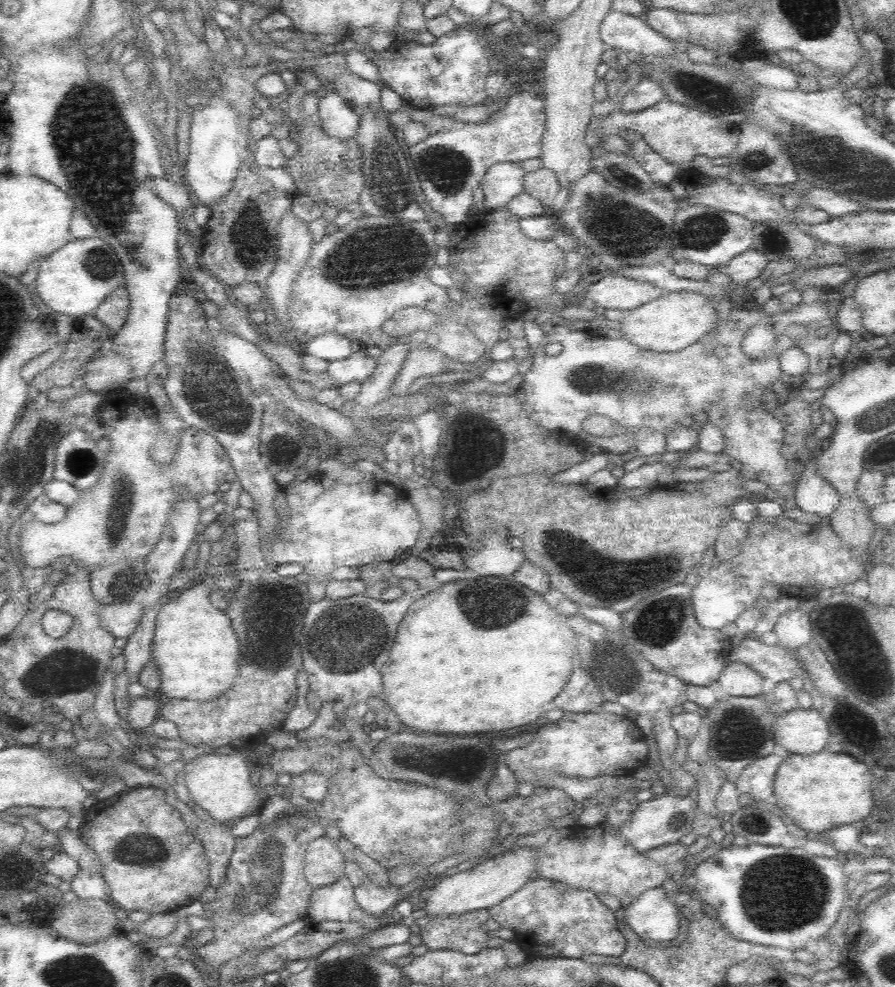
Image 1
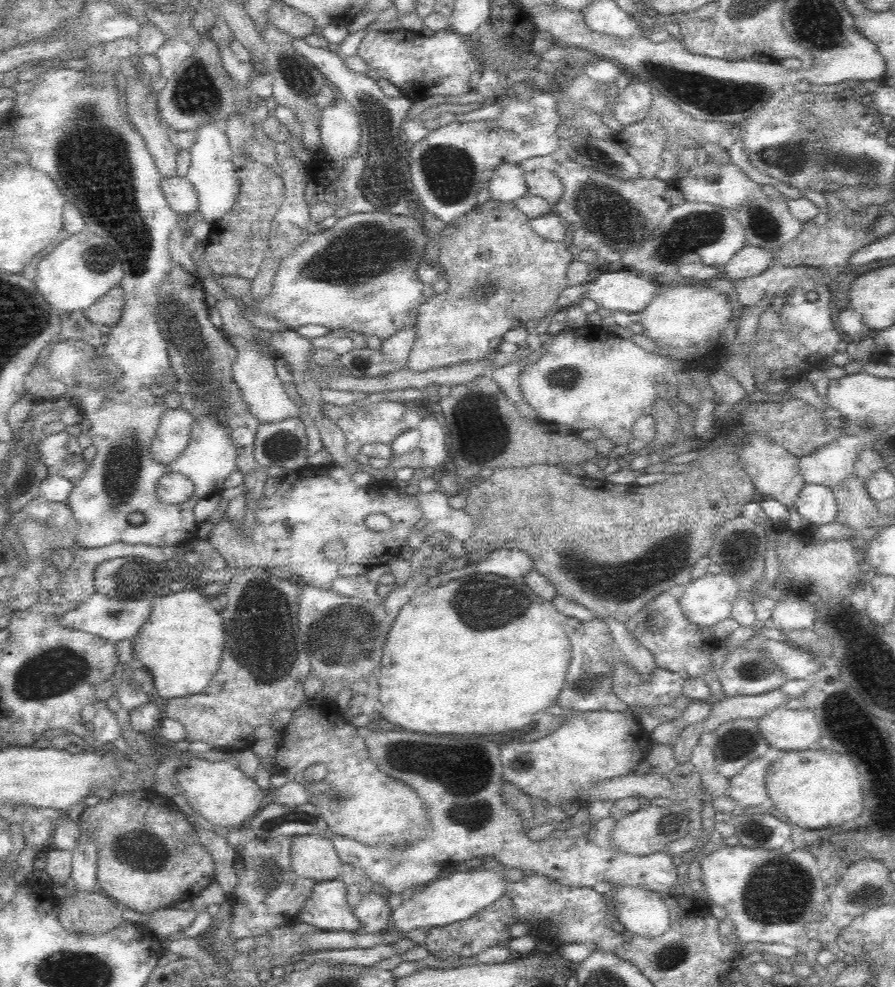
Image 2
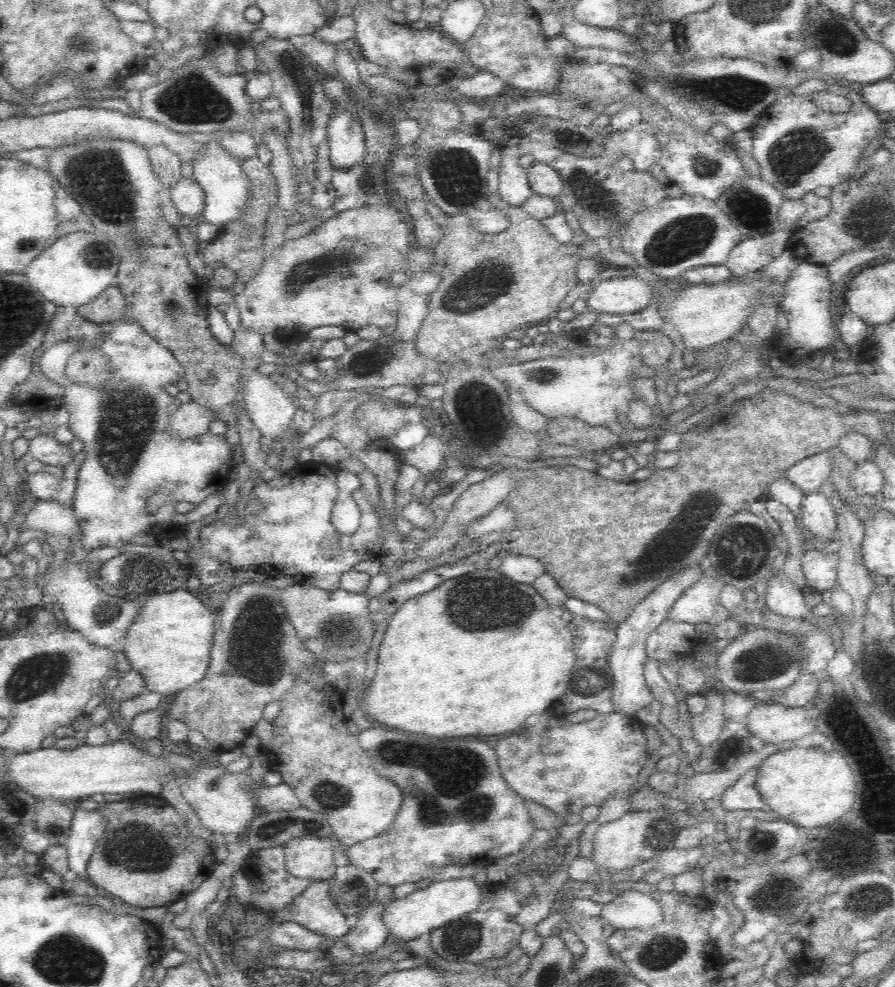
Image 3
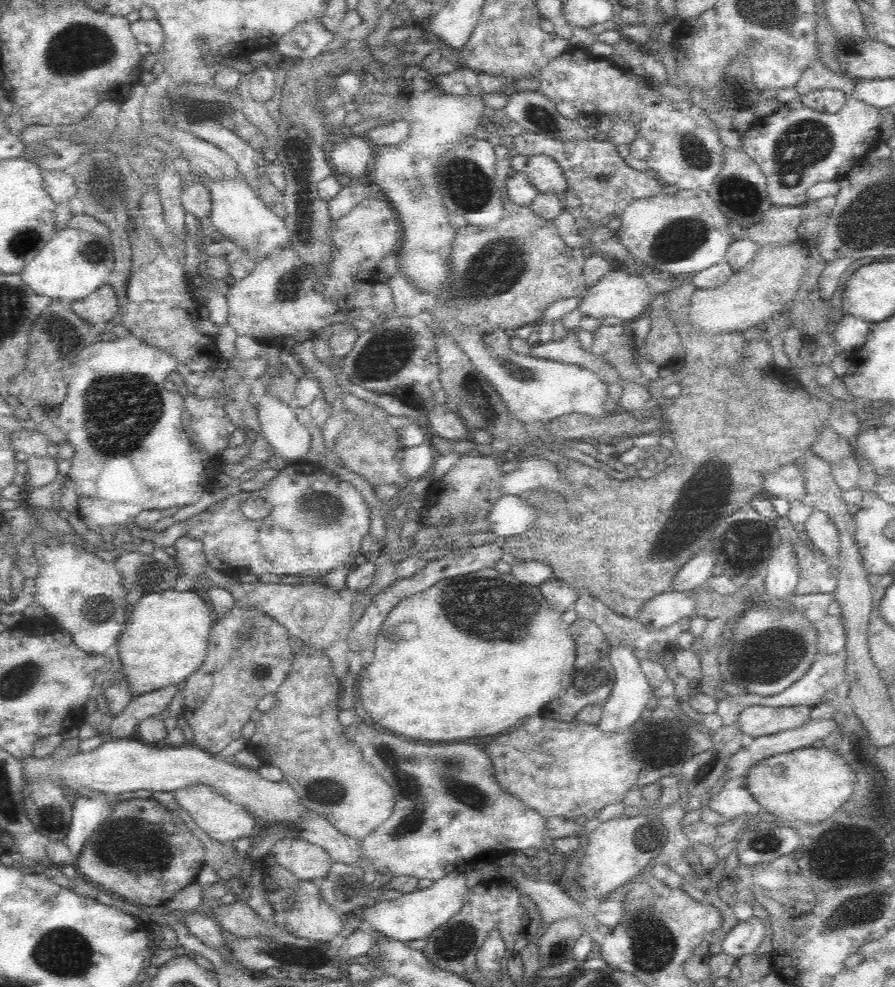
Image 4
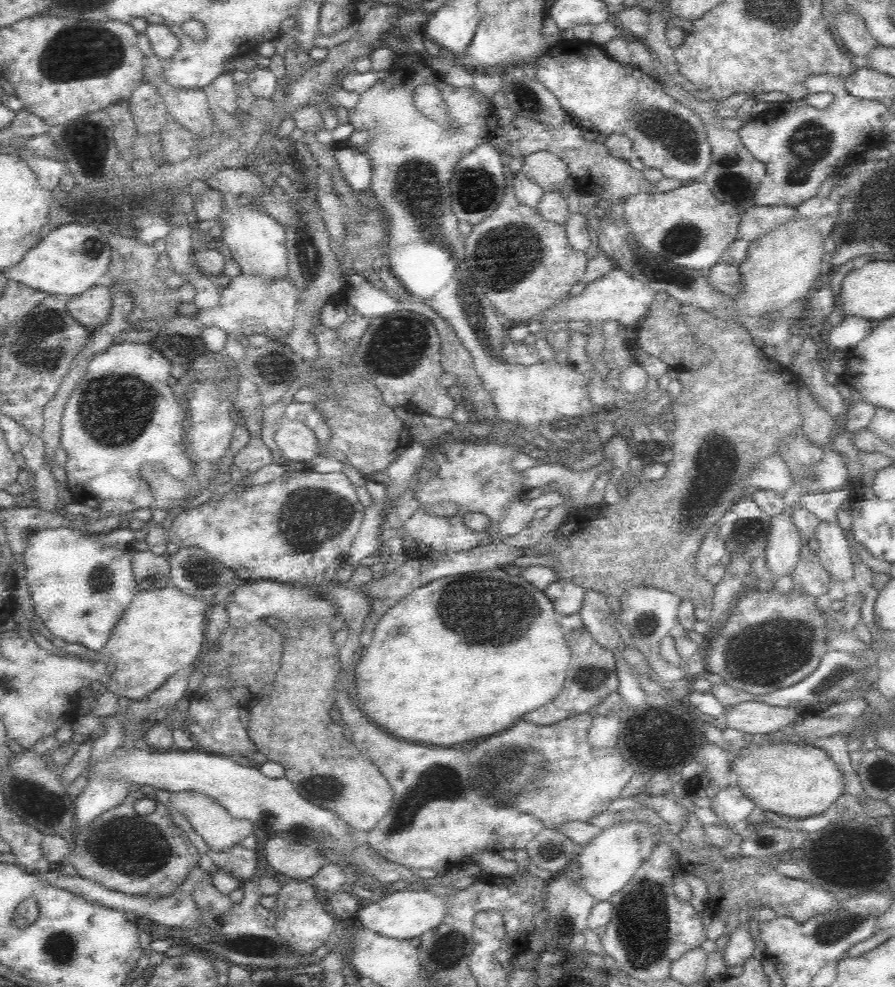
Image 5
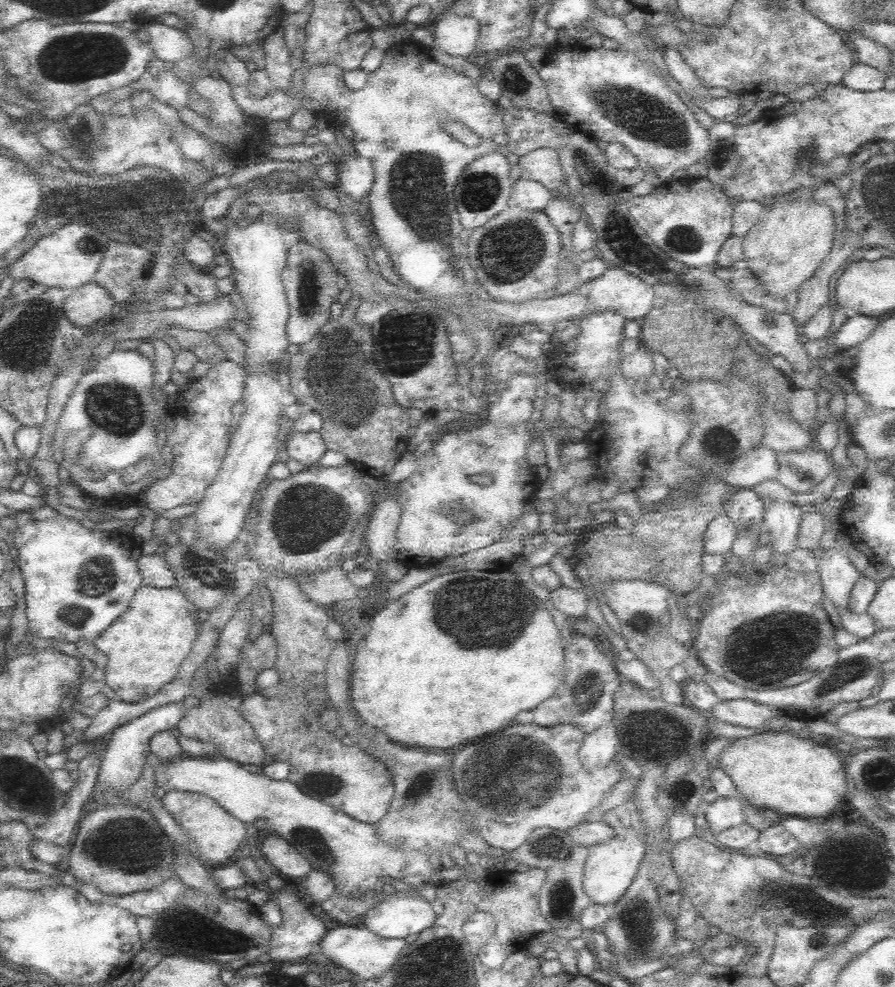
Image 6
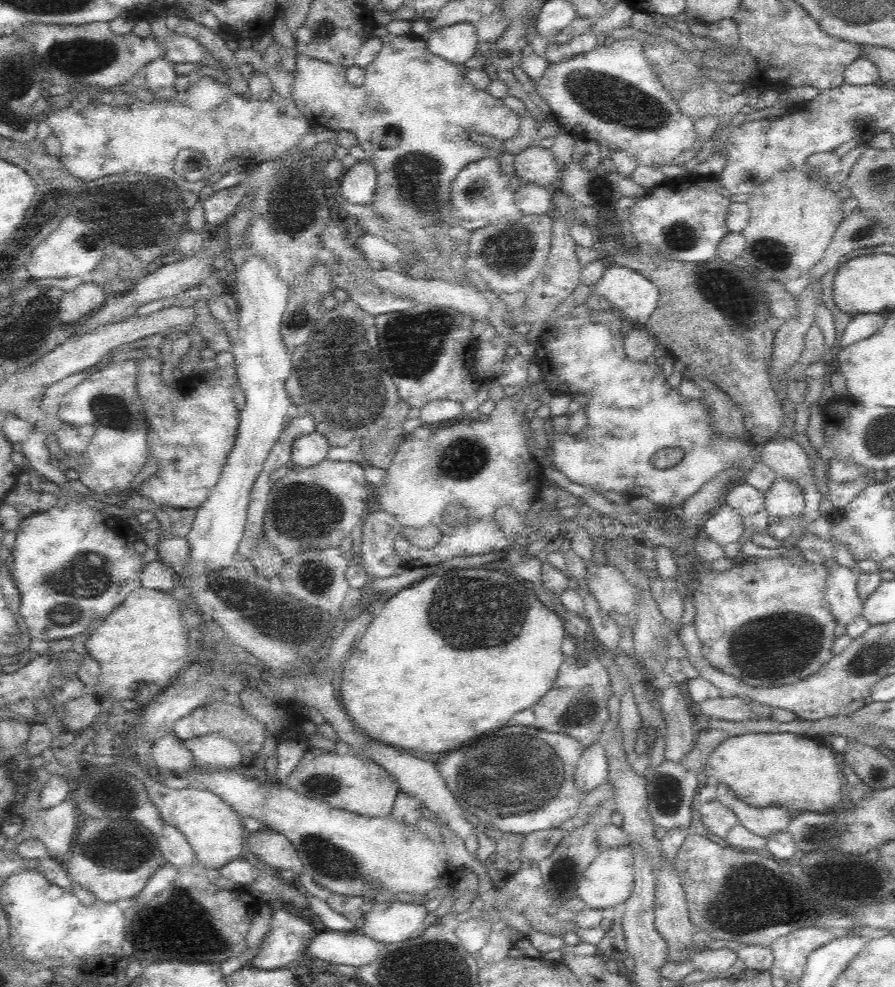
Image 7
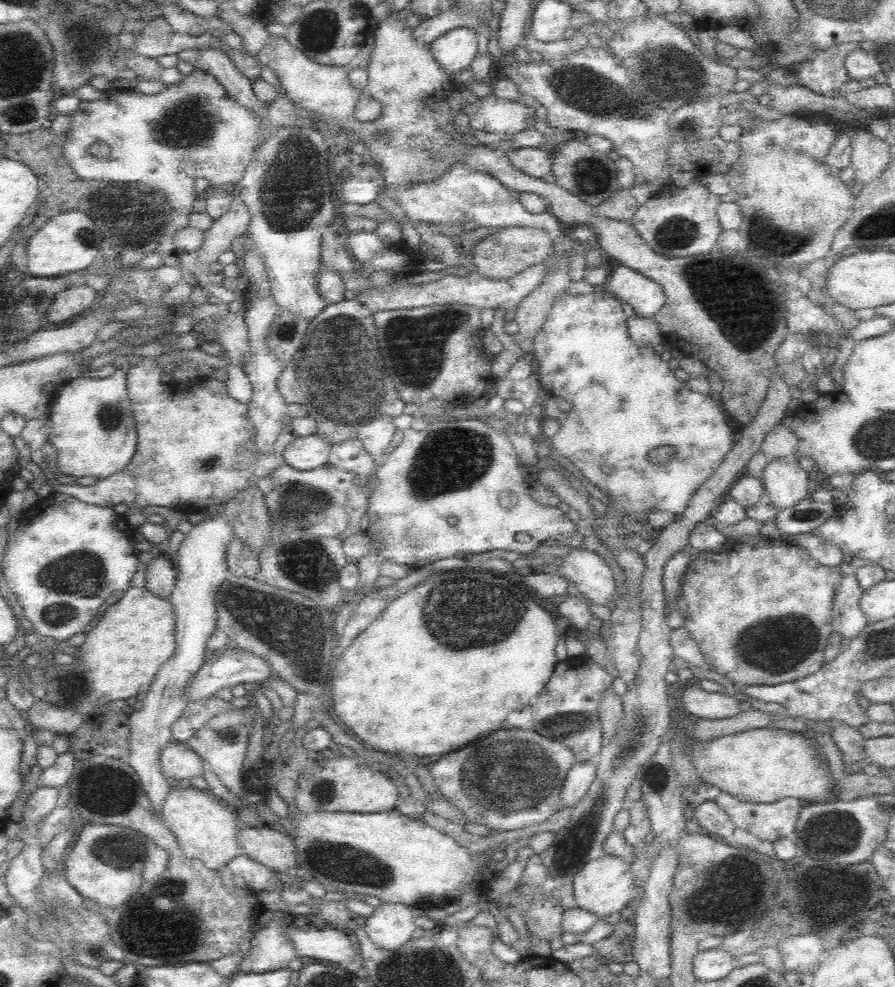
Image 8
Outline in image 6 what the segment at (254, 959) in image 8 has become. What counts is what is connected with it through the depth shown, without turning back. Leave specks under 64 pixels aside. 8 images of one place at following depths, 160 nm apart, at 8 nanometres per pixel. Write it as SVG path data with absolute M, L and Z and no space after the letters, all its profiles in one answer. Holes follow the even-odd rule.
M291 889L280 890L273 894L279 906L282 920L280 926L272 929L270 936L269 958L278 962L298 961L304 959L308 954L312 954L318 947L320 940L325 936L328 929L320 918L316 917L292 892Z

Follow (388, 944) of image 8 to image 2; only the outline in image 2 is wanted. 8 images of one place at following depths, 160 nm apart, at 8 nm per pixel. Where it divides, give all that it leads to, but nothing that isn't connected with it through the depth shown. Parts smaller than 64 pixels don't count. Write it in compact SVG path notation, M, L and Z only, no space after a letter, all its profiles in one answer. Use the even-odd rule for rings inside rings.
M488 868L469 869L467 872L454 872L448 878L438 878L425 885L424 890L403 900L402 904L392 911L392 929L396 932L410 932L416 928L428 930L432 927L448 926L478 914L492 902L496 902L506 888L506 878L503 870Z

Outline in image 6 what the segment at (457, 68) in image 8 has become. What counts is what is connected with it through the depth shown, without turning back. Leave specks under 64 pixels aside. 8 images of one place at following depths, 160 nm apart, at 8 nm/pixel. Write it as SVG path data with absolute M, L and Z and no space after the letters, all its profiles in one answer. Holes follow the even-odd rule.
M444 13L432 24L432 50L442 50L452 56L471 55L477 51L480 23L466 15Z

